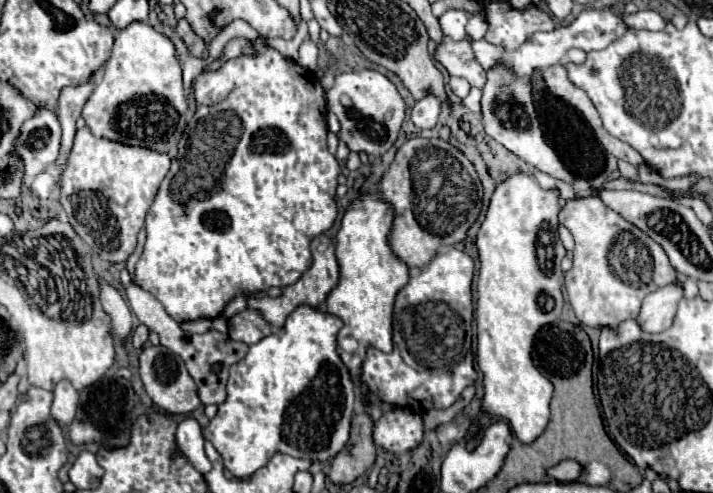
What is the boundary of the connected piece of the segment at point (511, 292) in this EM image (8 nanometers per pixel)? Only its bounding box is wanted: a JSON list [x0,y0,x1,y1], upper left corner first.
[477,172,565,444]

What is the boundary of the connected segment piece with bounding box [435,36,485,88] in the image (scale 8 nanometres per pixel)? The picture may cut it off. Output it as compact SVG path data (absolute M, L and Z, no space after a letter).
M471 36L455 42L451 38L443 38L435 48L435 60L447 68L451 76L463 76L469 80L471 86L483 88L485 84L485 70L475 60L471 50Z

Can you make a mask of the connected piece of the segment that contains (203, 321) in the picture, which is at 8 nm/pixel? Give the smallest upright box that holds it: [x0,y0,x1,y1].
[181,318,211,332]

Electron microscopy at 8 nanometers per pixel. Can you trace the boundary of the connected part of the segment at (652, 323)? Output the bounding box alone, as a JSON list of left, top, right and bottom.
[637,278,683,332]

